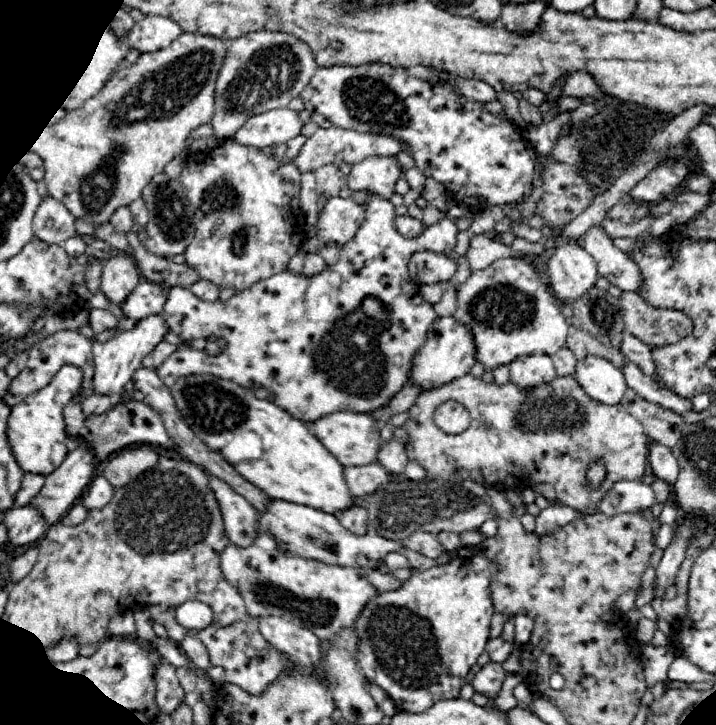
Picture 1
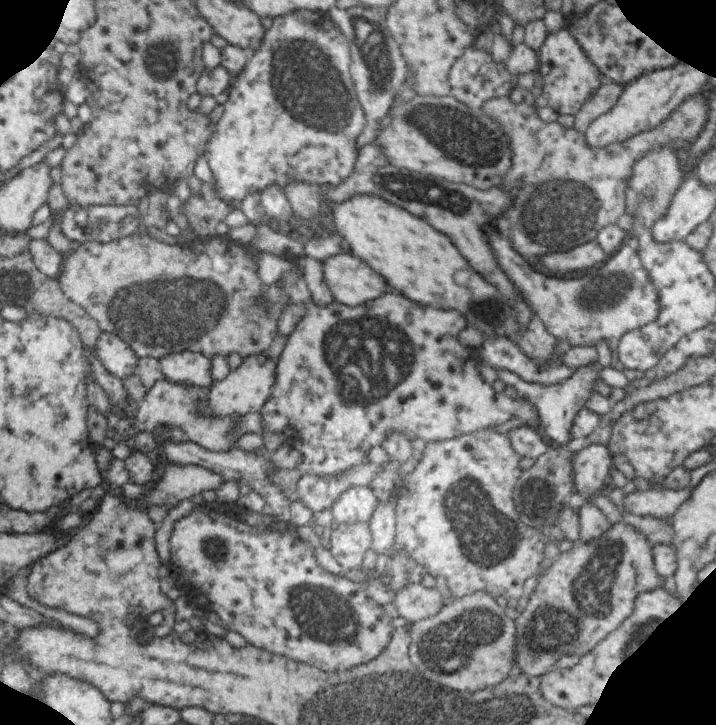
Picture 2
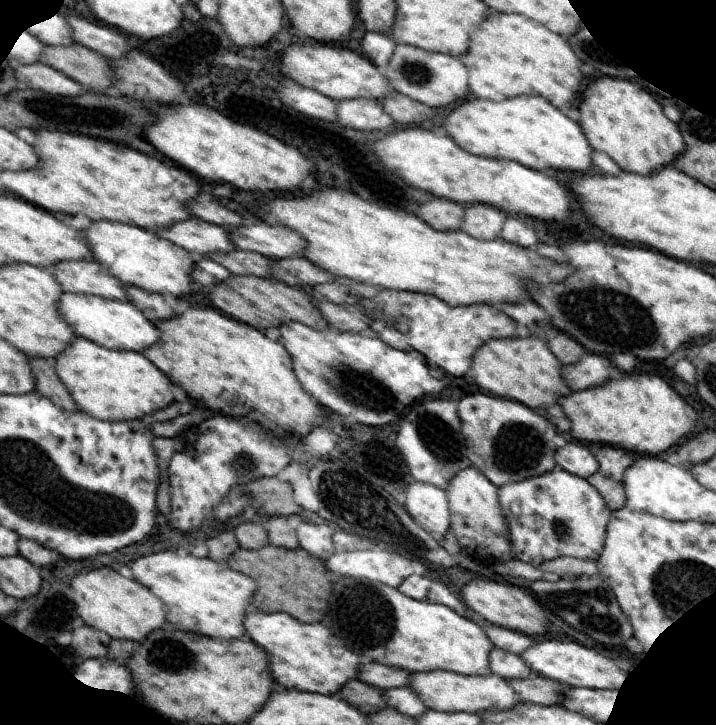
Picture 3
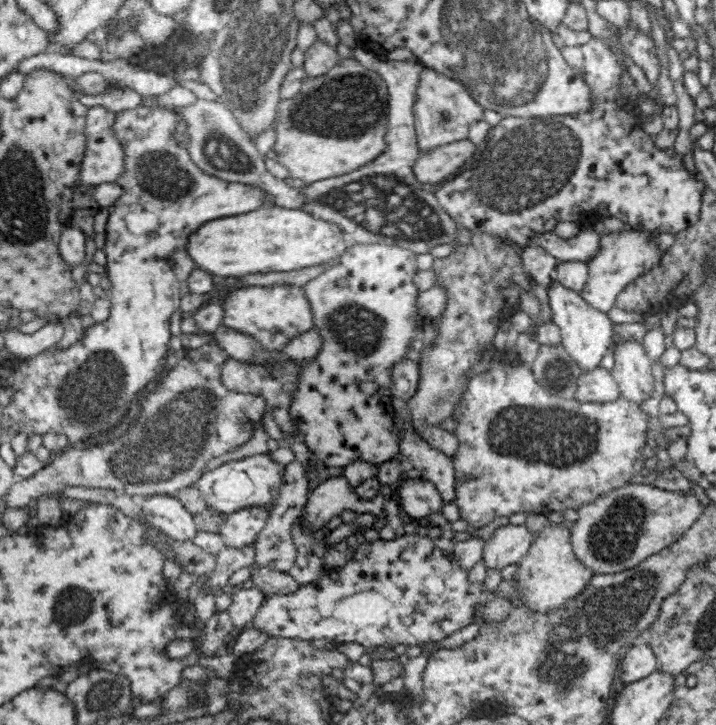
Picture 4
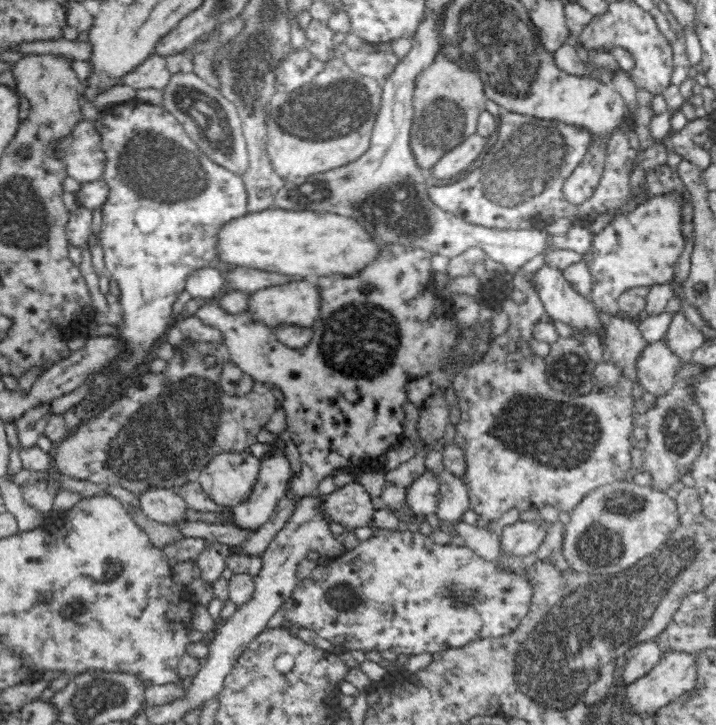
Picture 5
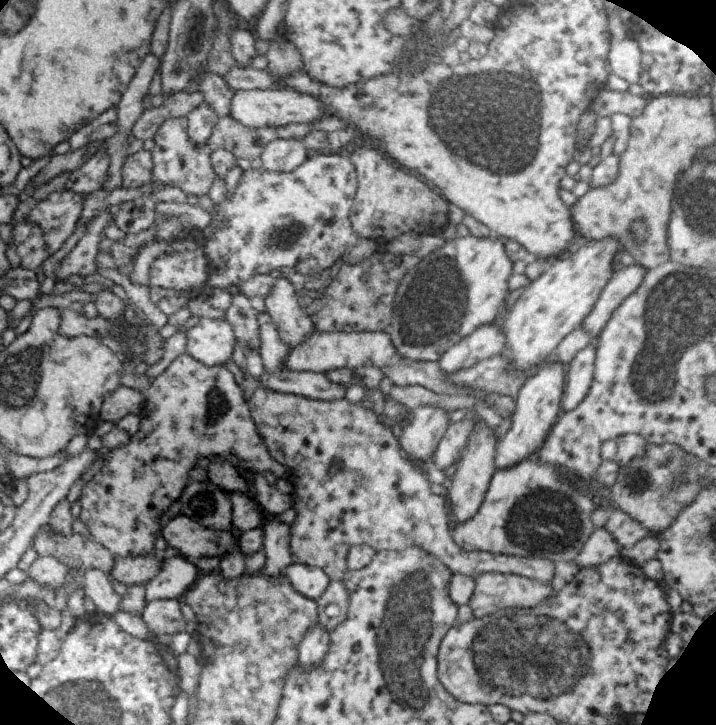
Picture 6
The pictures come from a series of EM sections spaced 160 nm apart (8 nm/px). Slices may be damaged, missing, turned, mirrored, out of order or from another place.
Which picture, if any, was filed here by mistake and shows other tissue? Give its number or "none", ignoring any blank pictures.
3

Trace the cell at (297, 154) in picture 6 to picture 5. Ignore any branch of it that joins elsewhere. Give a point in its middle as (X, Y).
(275, 472)

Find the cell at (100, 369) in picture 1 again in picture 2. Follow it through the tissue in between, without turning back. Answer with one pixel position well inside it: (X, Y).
(559, 405)

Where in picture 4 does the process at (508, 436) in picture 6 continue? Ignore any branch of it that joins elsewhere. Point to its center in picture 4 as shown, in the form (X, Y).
(79, 392)

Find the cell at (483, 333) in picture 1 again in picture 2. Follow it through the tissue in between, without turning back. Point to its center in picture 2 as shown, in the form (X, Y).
(169, 405)

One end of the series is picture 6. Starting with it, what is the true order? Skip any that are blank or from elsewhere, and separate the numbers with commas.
6, 4, 5, 2, 1

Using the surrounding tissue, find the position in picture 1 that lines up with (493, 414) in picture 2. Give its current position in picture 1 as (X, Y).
(223, 313)

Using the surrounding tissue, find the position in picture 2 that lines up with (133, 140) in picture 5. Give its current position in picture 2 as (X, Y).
(300, 51)

